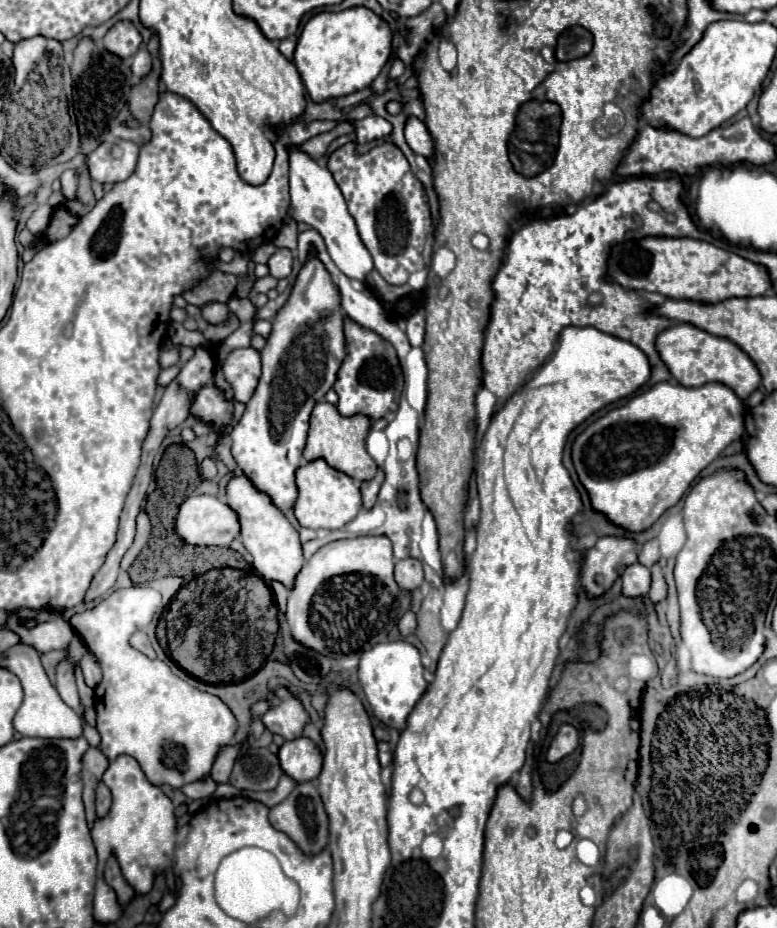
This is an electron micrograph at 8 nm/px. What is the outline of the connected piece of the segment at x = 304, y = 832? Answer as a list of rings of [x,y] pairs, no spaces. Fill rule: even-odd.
[[[311,782],[297,784],[297,788],[281,804],[273,806],[269,810],[269,822],[277,830],[281,830],[289,838],[293,838],[305,854],[317,854],[327,846],[327,834],[329,834],[327,832],[327,814],[325,814],[323,802],[319,798],[319,792]]]

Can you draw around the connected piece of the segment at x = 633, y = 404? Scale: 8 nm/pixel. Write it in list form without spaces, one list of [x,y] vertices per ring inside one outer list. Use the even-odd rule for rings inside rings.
[[[661,382],[587,426],[573,444],[573,464],[581,484],[589,492],[593,508],[603,512],[613,524],[641,532],[681,500],[699,472],[707,468],[725,446],[745,434],[743,418],[745,410],[741,400],[723,384],[711,382],[701,388],[685,388],[677,382]]]

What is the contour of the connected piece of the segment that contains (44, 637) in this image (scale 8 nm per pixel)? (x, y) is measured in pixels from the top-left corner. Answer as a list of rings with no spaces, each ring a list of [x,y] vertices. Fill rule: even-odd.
[[[49,610],[49,620],[29,630],[19,623],[19,619],[17,614],[10,614],[2,628],[19,632],[21,640],[39,652],[49,652],[49,650],[67,652],[69,650],[69,644],[73,640],[73,628],[63,620],[59,610]]]

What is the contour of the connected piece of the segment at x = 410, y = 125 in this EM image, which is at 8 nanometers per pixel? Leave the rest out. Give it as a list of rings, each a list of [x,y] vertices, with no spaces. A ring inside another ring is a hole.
[[[409,118],[407,120],[407,126],[405,126],[405,138],[407,138],[407,144],[411,146],[411,150],[427,160],[433,158],[435,154],[435,142],[427,130],[427,126],[417,120],[417,118]]]

